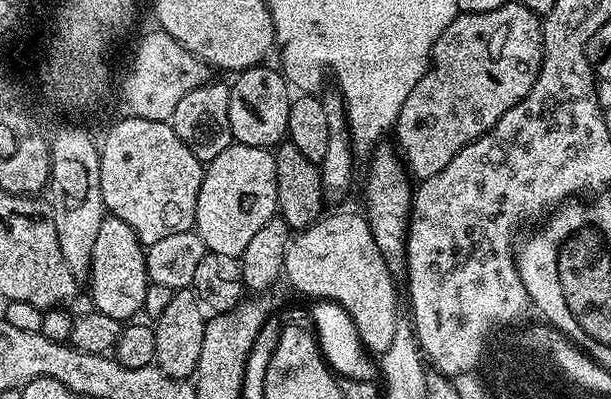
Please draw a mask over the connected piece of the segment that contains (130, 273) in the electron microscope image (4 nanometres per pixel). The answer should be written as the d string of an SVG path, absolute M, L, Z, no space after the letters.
M107 215L100 222L96 244L92 247L91 272L88 283L90 296L94 299L93 307L99 312L108 314L108 318L116 318L130 322L143 311L146 278L146 254L144 246L136 238L136 234L120 218Z

